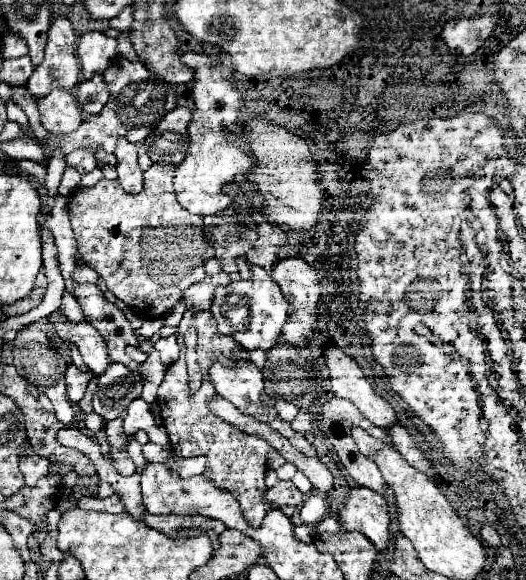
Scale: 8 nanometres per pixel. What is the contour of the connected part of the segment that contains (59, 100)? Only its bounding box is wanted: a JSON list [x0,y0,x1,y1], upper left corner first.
[36,87,82,135]

